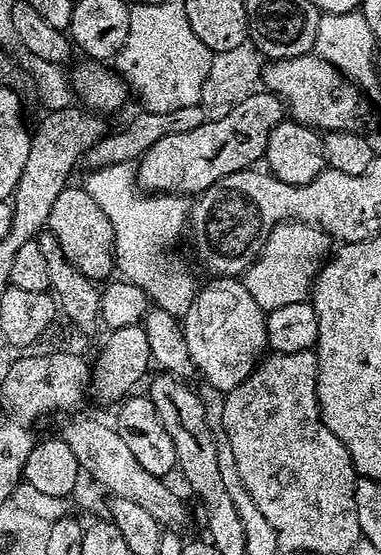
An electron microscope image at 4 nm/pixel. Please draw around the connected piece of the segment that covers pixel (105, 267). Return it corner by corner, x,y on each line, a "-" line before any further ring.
66,185
63,193
55,197
55,205
51,205
47,229
55,235
63,256
87,278
94,281
105,281
114,274
115,260
113,258
113,230
111,221
107,221
107,213
99,209
98,203
91,198
84,186

